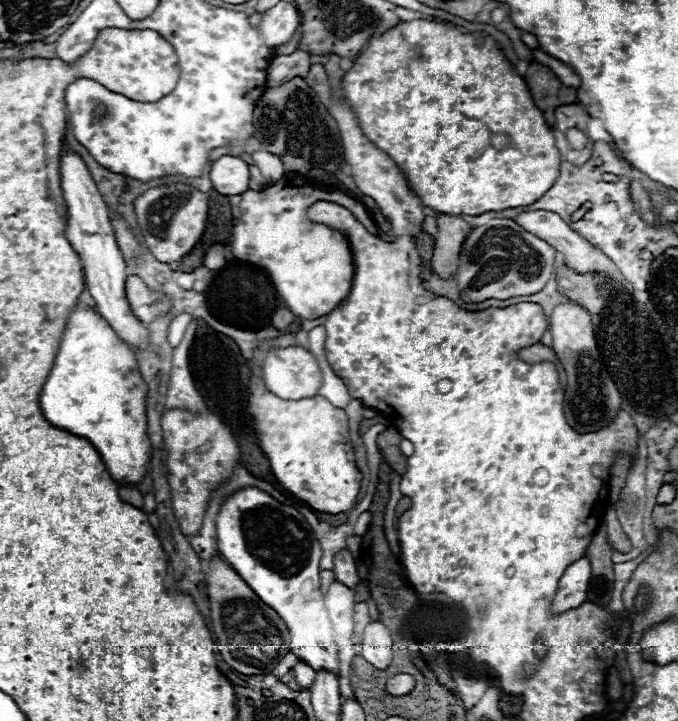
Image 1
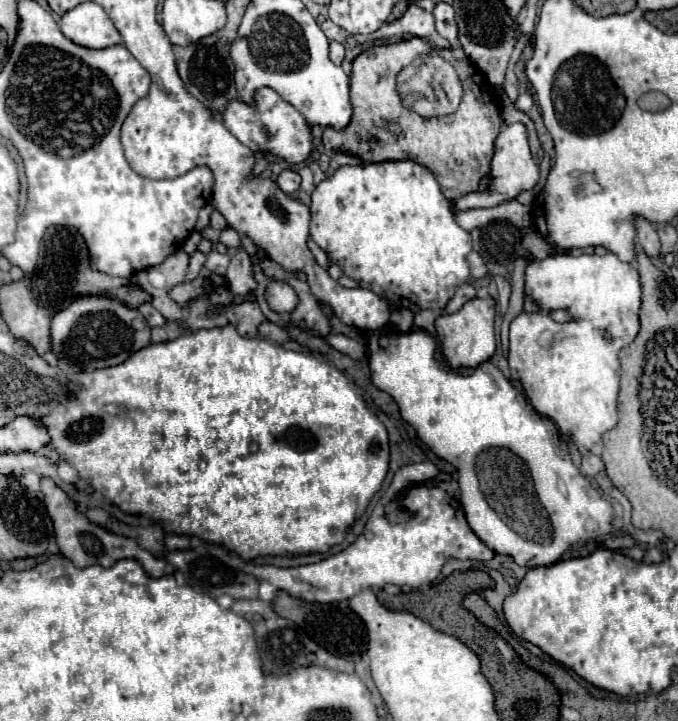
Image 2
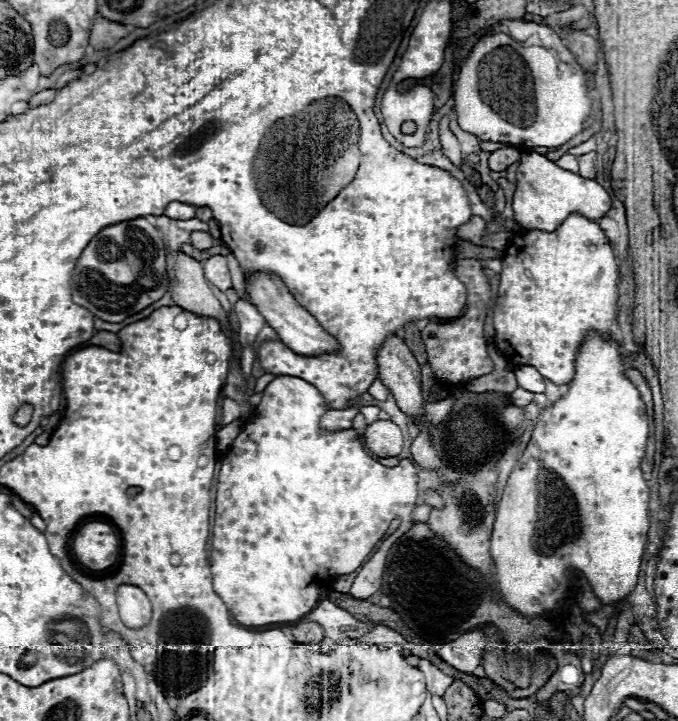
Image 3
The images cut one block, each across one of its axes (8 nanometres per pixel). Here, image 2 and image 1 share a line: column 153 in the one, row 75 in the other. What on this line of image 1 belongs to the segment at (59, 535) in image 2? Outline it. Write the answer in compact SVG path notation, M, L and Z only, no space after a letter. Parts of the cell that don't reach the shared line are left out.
M534 50L532 54L534 54L534 60L540 62L540 64L544 64L544 66L548 66L548 68L558 76L558 80L560 80L564 86L576 88L576 90L580 88L580 76L578 76L572 68L568 68L568 66L562 64L560 60L556 60L556 58L544 54L542 50Z

